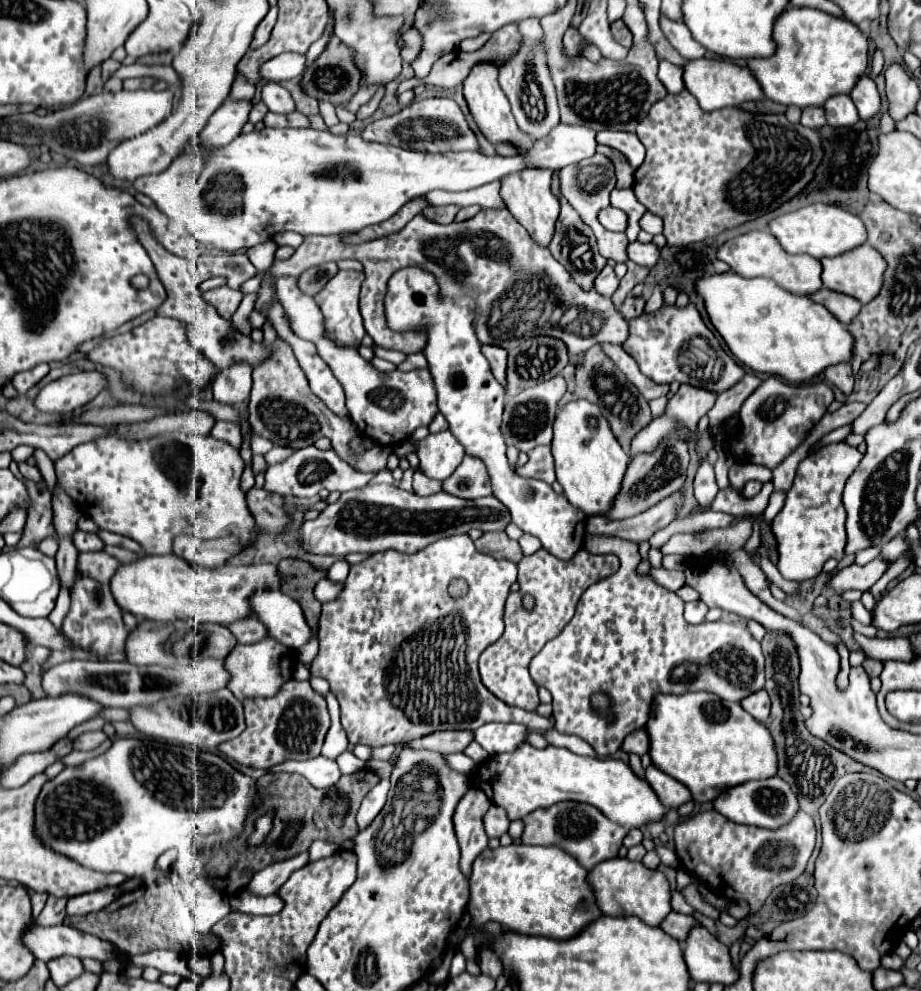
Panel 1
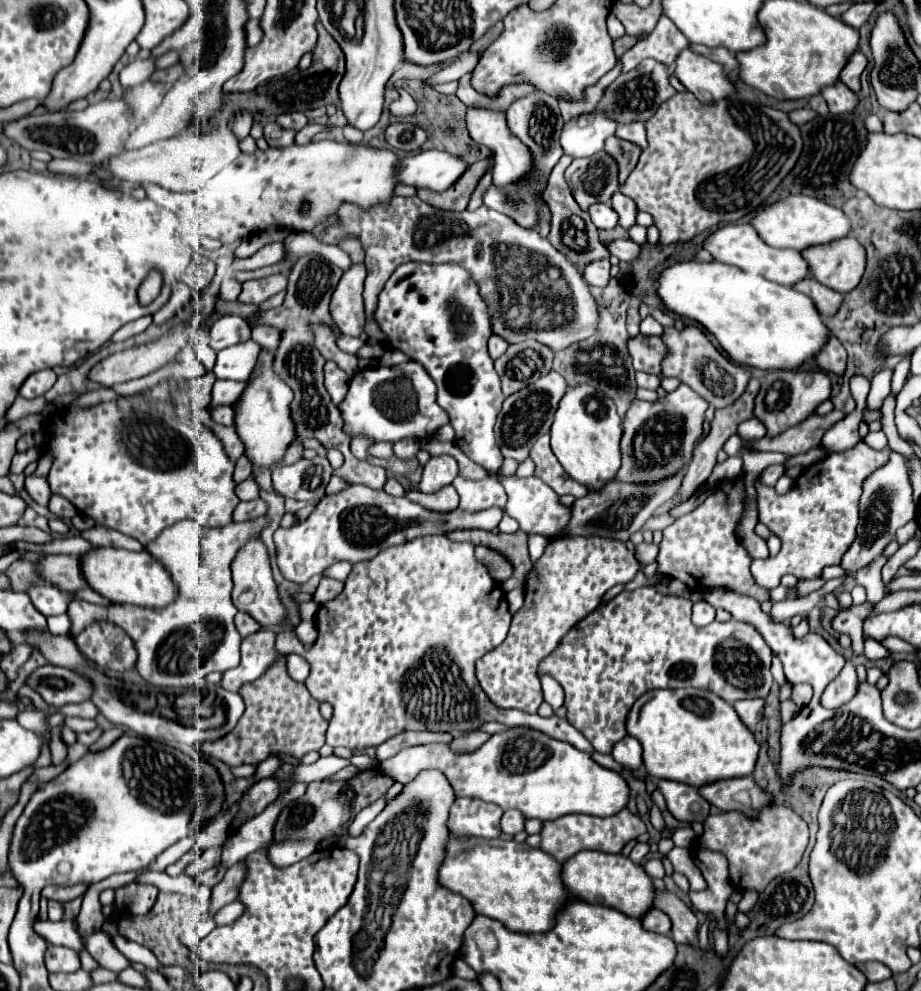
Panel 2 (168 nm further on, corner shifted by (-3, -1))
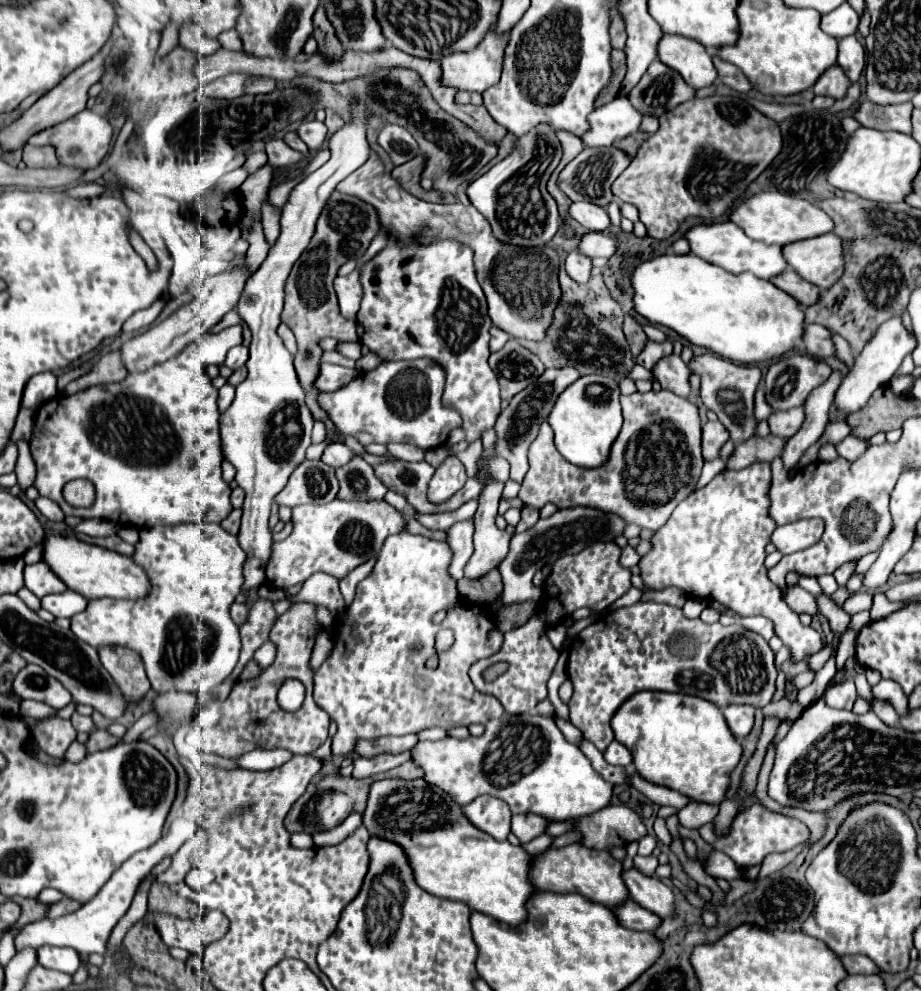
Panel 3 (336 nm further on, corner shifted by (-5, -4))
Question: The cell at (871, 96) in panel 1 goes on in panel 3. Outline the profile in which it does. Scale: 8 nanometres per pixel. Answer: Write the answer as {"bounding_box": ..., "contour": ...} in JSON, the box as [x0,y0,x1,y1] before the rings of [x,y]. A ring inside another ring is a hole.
{"bounding_box":[838,36,864,82],"contour":[[[846,36],[840,40],[838,66],[842,66],[850,82],[860,80],[864,72],[864,46],[856,40],[856,36]]]}

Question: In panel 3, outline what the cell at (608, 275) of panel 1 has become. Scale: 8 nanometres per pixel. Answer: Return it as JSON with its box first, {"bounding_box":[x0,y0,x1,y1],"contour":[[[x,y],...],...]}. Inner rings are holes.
{"bounding_box":[564,252,592,284],"contour":[[[572,252],[566,260],[564,260],[564,268],[568,272],[568,276],[580,284],[586,284],[592,276],[592,258],[580,254],[580,252]]]}

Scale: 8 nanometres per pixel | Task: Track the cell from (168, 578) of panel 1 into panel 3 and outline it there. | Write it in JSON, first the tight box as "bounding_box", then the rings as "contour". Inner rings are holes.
{"bounding_box":[44,536,150,600],"contour":[[[48,536],[44,540],[44,562],[64,580],[70,590],[84,594],[88,600],[94,598],[122,598],[122,600],[140,600],[150,590],[148,574],[140,564],[130,556],[120,556],[118,552],[108,552],[106,548],[80,542],[78,538]]]}

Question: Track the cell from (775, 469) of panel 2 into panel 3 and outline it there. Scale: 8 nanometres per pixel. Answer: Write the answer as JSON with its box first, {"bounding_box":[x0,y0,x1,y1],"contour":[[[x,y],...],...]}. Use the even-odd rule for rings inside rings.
{"bounding_box":[782,372,840,470],"contour":[[[832,372],[832,376],[808,396],[804,404],[806,420],[802,428],[788,440],[788,446],[784,448],[782,454],[784,470],[792,470],[798,464],[802,452],[824,434],[824,428],[828,424],[828,408],[834,400],[838,386],[840,386],[840,372]]]}

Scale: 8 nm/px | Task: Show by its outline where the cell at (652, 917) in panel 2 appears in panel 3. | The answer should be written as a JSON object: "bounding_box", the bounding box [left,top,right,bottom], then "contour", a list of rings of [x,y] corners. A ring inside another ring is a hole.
{"bounding_box":[614,900,662,932],"contour":[[[628,900],[628,902],[620,904],[618,908],[614,908],[614,914],[618,916],[620,924],[624,924],[624,928],[630,928],[630,930],[656,932],[658,926],[662,924],[662,920],[654,912],[648,912],[646,908],[640,908],[632,900]]]}

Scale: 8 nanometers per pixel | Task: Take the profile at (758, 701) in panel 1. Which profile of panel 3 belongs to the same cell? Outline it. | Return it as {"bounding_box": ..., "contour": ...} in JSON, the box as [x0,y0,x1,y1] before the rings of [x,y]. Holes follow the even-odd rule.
{"bounding_box":[722,706,756,740],"contour":[[[728,706],[722,710],[732,734],[742,740],[744,736],[748,736],[748,732],[752,730],[754,724],[754,712],[756,708],[752,706]]]}

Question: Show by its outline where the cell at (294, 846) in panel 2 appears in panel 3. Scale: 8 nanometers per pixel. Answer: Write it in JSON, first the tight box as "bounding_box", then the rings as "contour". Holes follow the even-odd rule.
{"bounding_box":[290,832,314,850],"contour":[[[296,832],[296,834],[292,834],[292,836],[290,836],[290,844],[292,844],[294,848],[300,848],[300,850],[314,846],[312,836],[306,834],[306,832]]]}

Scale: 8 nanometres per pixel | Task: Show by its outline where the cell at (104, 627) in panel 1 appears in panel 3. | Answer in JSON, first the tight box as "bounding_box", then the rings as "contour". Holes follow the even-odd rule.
{"bounding_box":[98,646,148,702],"contour":[[[104,646],[98,650],[102,666],[110,672],[118,688],[124,692],[128,702],[142,698],[148,688],[148,676],[144,664],[136,652],[124,646]]]}

